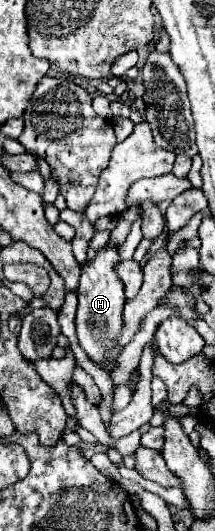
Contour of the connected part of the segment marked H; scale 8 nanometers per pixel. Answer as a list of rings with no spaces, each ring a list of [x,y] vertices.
[[[116,249],[98,251],[96,259],[82,267],[80,287],[78,287],[78,311],[76,311],[76,333],[80,347],[88,353],[94,363],[106,365],[108,351],[116,349],[116,337],[122,331],[122,309],[124,309],[124,285],[116,279],[114,265],[118,263]]]

